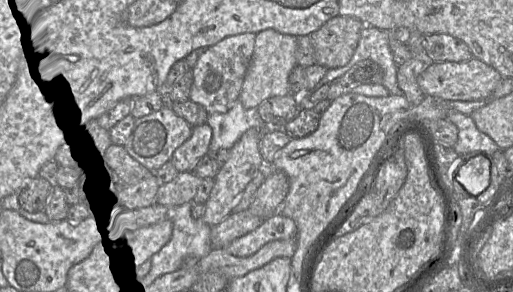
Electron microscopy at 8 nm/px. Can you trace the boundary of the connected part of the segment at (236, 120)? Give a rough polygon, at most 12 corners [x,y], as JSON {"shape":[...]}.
{"shape":[[238,99],[208,114],[210,151],[230,150],[247,130],[265,124]]}

